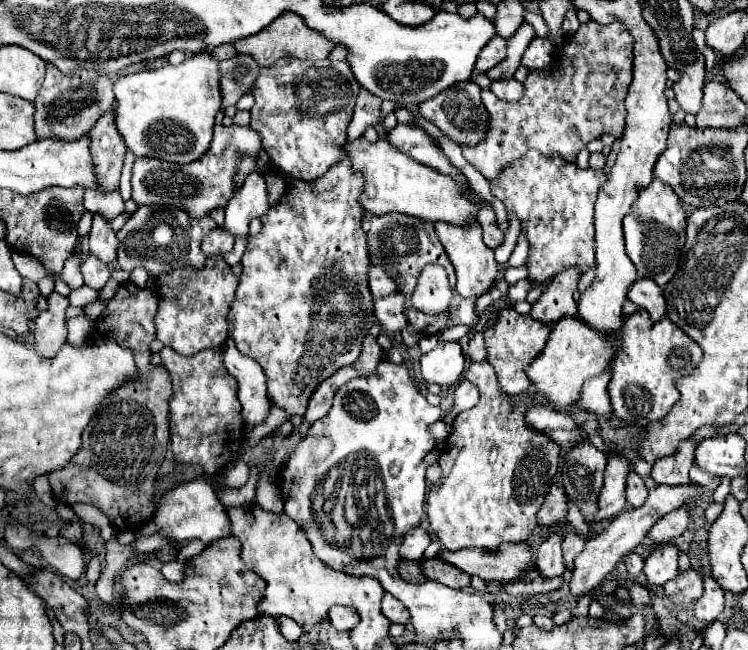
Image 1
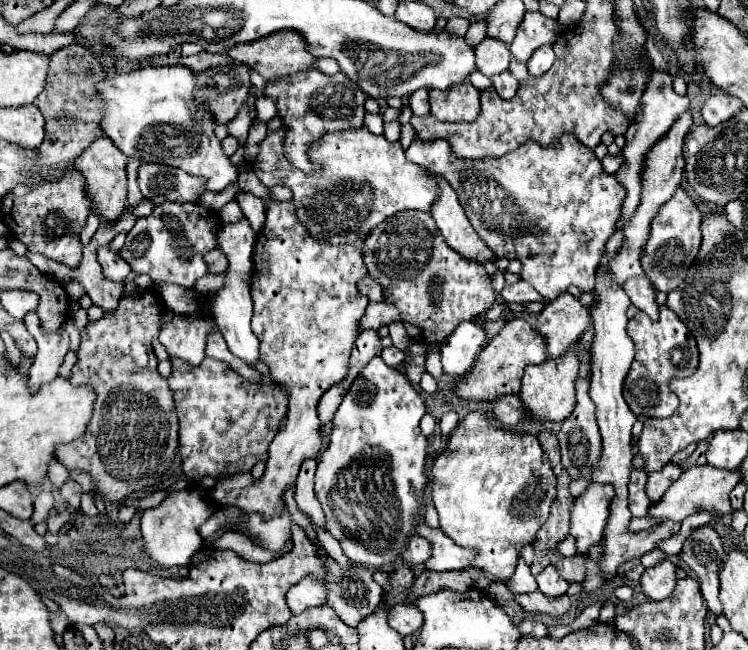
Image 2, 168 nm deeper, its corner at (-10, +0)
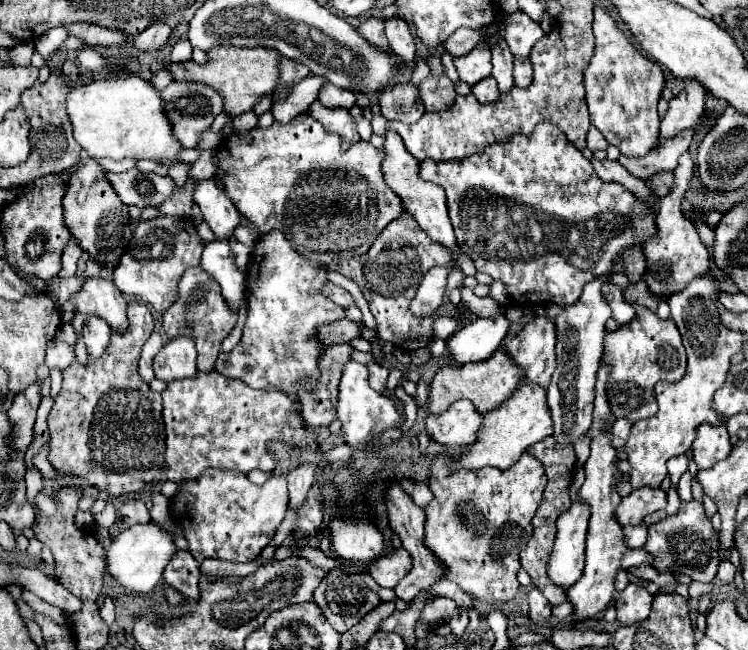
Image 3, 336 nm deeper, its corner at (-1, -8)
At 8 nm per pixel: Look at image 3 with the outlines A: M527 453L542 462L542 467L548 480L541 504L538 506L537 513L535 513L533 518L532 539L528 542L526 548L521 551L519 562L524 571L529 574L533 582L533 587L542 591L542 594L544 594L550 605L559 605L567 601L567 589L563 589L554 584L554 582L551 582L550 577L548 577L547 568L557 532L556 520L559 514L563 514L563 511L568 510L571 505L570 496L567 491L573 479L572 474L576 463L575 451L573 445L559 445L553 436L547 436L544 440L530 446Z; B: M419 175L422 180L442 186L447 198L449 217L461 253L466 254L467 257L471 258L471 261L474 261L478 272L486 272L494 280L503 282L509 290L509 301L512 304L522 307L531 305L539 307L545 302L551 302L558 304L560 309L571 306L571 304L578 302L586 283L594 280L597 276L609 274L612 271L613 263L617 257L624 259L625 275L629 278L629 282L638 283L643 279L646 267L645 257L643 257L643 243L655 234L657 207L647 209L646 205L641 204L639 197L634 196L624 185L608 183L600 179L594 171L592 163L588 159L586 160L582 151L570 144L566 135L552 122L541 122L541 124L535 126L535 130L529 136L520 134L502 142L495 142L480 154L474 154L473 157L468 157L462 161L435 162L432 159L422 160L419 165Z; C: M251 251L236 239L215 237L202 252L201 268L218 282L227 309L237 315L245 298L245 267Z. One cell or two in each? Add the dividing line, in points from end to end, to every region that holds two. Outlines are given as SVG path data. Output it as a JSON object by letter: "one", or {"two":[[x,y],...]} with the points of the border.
{"A":"one","B":"one","C":{"two":[[230,239],[229,244],[235,263],[244,271]]}}

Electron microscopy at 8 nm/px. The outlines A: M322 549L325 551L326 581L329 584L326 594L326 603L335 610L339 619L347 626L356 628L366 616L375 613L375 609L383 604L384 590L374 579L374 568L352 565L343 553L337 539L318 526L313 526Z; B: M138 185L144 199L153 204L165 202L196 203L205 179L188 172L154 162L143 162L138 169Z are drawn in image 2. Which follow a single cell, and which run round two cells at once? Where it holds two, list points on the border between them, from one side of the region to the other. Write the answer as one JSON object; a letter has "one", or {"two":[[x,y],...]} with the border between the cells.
{"A":{"two":[[325,555],[329,554],[343,567],[352,566]]},"B":"one"}

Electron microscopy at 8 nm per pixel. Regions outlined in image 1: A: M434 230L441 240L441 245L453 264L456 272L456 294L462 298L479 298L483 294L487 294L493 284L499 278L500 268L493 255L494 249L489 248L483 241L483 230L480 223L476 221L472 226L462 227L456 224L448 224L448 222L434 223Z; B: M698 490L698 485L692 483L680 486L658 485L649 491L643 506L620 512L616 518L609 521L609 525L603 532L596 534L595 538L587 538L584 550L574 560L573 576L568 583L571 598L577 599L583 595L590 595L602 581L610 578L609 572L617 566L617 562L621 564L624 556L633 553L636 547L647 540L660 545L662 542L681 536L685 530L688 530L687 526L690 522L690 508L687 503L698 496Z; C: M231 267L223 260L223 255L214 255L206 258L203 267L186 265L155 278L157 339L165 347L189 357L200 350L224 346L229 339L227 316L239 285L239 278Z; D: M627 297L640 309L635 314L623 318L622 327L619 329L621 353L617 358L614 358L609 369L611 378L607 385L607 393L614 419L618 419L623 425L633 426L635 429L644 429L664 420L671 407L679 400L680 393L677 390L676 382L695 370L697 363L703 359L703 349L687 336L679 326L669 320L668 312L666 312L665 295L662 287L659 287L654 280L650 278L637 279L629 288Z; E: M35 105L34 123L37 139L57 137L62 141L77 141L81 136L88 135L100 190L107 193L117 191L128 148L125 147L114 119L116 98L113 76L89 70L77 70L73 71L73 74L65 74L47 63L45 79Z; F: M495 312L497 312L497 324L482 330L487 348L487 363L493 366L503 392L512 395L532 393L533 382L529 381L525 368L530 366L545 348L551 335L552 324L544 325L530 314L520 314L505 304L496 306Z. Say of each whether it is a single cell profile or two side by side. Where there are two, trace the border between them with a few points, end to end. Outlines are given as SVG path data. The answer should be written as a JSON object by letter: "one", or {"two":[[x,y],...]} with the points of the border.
{"A":"one","B":{"two":[[686,504],[662,516],[647,532],[647,539]]},"C":"one","D":{"two":[[640,309],[642,308],[654,320],[668,317]]},"E":{"two":[[113,107],[111,106],[95,122],[88,131],[88,134]]},"F":"one"}

